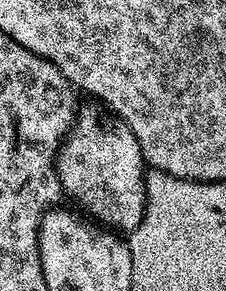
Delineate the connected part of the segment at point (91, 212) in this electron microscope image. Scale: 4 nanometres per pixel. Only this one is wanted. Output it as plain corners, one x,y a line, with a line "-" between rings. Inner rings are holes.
81,113
60,146
56,171
61,191
69,194
89,219
113,232
131,232
142,224
146,208
146,163
136,137
127,126
115,125
107,130
94,115

